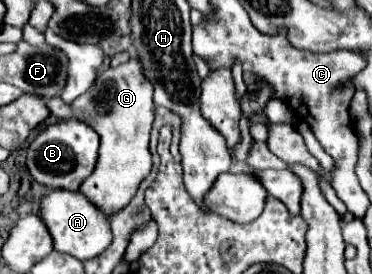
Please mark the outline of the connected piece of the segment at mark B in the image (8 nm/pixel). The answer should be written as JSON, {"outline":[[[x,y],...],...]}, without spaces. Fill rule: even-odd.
{"outline":[[[65,120],[43,130],[29,146],[27,168],[31,176],[49,188],[79,190],[81,182],[95,170],[99,158],[99,134],[83,120]]]}

